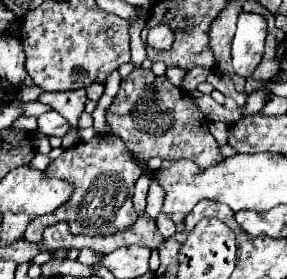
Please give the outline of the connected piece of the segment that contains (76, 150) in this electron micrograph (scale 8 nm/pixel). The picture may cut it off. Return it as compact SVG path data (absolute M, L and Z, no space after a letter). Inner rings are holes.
M97 134L89 142L79 142L73 148L67 148L57 160L49 164L45 170L47 176L59 178L65 182L75 184L75 192L69 202L57 208L53 214L39 216L27 226L25 240L39 242L43 236L45 226L53 226L57 222L67 222L73 234L85 236L109 236L121 230L127 230L135 220L137 212L133 208L133 186L141 176L141 168L133 162L131 152L123 144L121 138L109 134Z

